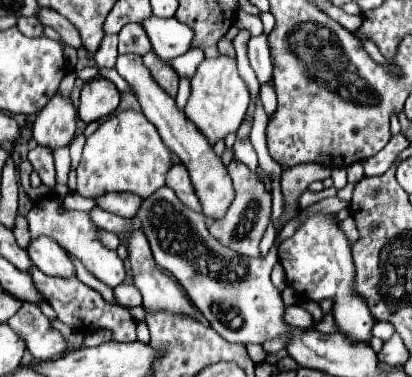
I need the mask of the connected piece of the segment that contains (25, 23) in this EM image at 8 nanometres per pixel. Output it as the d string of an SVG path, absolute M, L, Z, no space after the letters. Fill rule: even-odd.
M35 16L18 17L16 26L28 37L39 37L43 35L43 25Z

